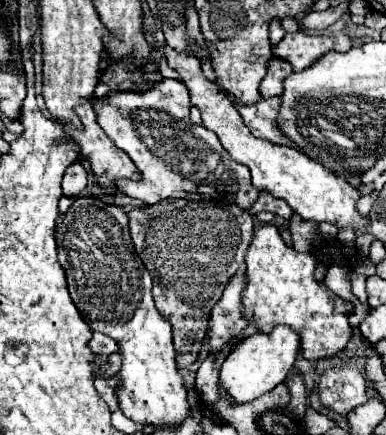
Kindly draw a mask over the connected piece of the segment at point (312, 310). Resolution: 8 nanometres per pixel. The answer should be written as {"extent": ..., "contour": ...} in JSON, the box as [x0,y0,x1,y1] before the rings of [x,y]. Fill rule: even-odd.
{"extent":[242,224,352,358],"contour":[[[262,224],[254,228],[252,244],[246,252],[248,284],[242,294],[244,316],[258,324],[258,330],[270,332],[278,324],[292,326],[300,334],[304,358],[326,358],[344,348],[352,336],[348,324],[348,302],[316,280],[316,258],[310,252],[296,252],[286,246],[276,226]]]}

